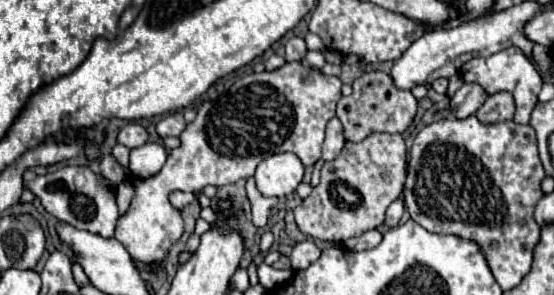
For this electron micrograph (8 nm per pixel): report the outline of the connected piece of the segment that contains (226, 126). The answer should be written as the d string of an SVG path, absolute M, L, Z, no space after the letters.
M285 62L281 68L261 74L243 76L235 82L235 94L223 94L217 100L207 100L197 110L195 122L187 124L181 134L181 146L175 148L161 172L149 178L135 180L135 196L129 204L129 210L117 218L115 238L127 248L133 262L155 264L161 262L171 246L183 234L183 219L169 201L169 192L173 190L203 190L205 186L225 186L241 178L253 176L257 164L279 152L293 152L299 156L303 166L313 166L321 158L321 144L325 136L325 124L335 116L335 106L341 98L341 80L337 76L325 76L319 68L307 68L303 62Z

